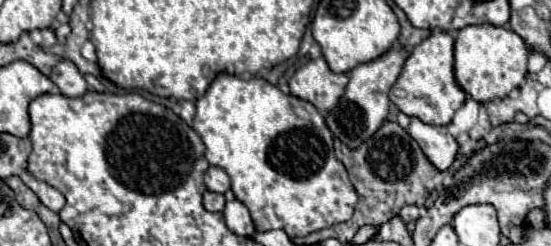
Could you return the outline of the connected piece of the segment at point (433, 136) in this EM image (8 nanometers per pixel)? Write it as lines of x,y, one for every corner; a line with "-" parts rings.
410,118
408,134
420,144
422,152
438,170
450,168
458,154
458,142
446,130
446,126
430,126
420,122
418,118

